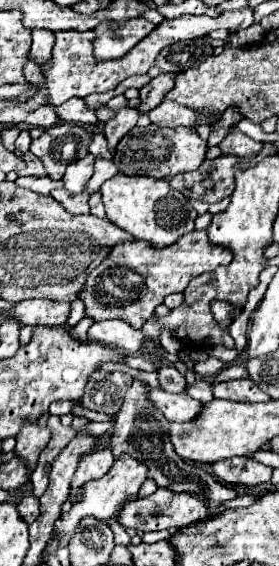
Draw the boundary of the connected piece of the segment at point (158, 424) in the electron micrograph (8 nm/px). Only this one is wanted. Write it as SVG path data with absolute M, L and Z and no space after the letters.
M134 379L132 387L128 389L128 393L124 397L122 409L114 421L114 429L112 429L112 437L110 437L114 457L120 457L122 453L132 455L134 459L142 461L148 467L148 477L154 479L158 487L166 487L174 493L182 493L182 491L202 493L202 495L206 493L208 505L212 505L212 507L218 507L218 505L234 499L236 491L214 481L214 475L206 467L200 467L198 463L192 463L192 461L184 461L182 457L176 455L176 451L170 443L170 437L168 437L170 421L166 421L166 417L162 417L158 413L158 409L154 409L148 393L150 393L150 385L140 379Z

